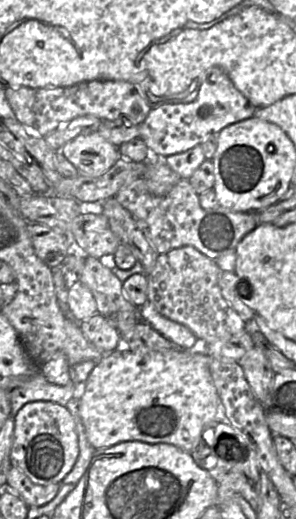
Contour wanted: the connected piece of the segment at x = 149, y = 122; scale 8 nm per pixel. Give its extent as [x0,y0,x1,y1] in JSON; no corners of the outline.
[139,66,257,159]

